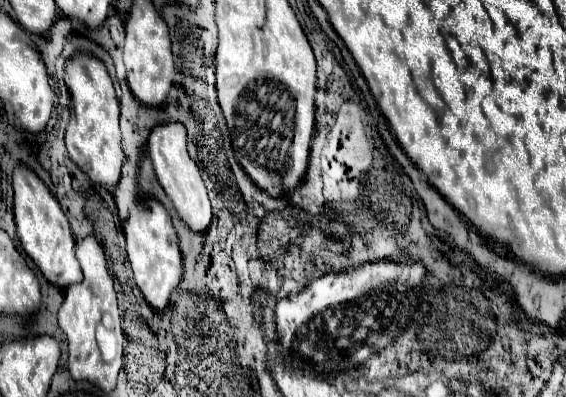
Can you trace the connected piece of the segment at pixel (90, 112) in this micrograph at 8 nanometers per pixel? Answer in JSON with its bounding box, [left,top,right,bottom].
[66,55,122,187]

